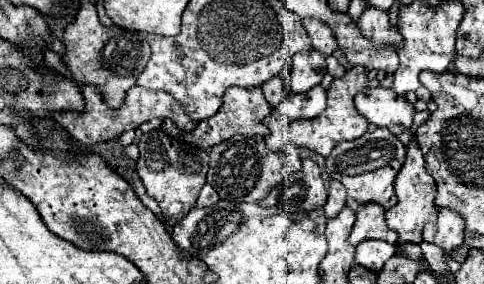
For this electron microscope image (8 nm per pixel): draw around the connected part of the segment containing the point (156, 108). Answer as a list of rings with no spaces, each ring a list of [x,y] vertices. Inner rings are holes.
[[[134,85],[126,99],[124,105],[120,109],[110,109],[104,99],[100,97],[100,93],[96,93],[96,87],[82,87],[82,97],[84,97],[84,111],[82,113],[74,113],[74,111],[56,111],[52,113],[52,119],[62,125],[70,137],[74,137],[78,143],[84,145],[98,145],[102,141],[112,141],[116,137],[120,137],[124,131],[130,129],[138,129],[142,123],[152,121],[152,119],[172,119],[180,129],[184,131],[192,131],[196,127],[196,123],[192,123],[192,119],[184,113],[184,109],[180,109],[180,105],[176,105],[174,97],[170,93],[160,93],[160,91],[150,91],[150,89],[140,89],[138,85]]]

